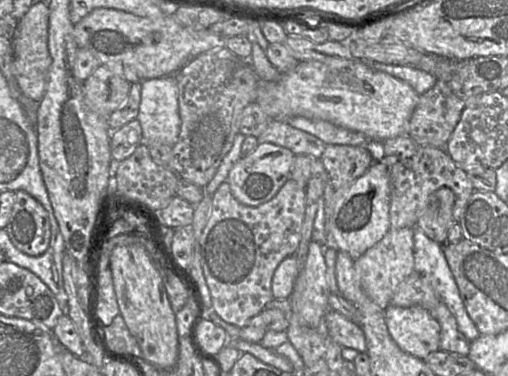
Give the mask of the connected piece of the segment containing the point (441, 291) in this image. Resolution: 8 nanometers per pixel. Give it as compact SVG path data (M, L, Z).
M414 228L414 271L430 281L435 294L448 307L457 321L458 330L469 340L480 334L460 298L458 287L443 253L444 244L429 239Z

